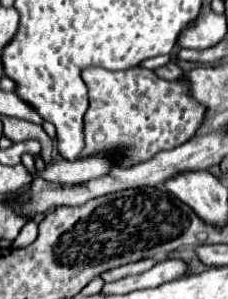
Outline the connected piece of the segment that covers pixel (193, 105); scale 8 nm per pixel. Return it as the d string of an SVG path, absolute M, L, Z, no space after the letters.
M92 66L82 72L82 78L88 86L90 108L84 116L84 148L80 158L108 152L118 168L130 168L150 160L160 150L184 144L204 122L206 108L190 94L186 76L170 82L146 68L110 72Z

